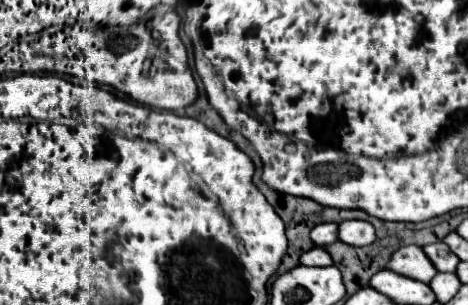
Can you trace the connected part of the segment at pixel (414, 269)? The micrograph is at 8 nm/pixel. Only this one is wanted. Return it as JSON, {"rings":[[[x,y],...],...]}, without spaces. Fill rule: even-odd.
{"rings":[[[418,246],[398,248],[384,268],[392,270],[400,276],[408,276],[412,280],[424,282],[424,284],[428,284],[428,280],[432,280],[432,276],[436,274],[436,268],[432,268],[432,264],[428,264],[428,258],[424,258],[422,248],[418,248]]]}

